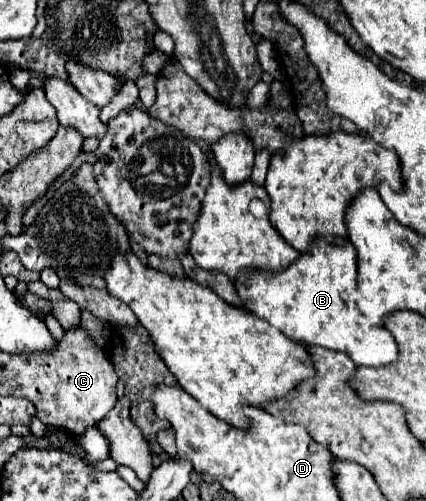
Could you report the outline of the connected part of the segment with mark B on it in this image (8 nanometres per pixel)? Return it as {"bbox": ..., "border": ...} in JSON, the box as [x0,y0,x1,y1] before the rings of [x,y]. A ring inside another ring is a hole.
{"bbox":[236,241,398,367],"border":[[[350,241],[340,243],[316,243],[312,247],[312,255],[300,255],[300,261],[292,263],[286,271],[268,273],[268,271],[244,271],[238,275],[236,291],[244,305],[266,319],[272,327],[280,329],[284,335],[296,341],[306,341],[308,345],[318,345],[332,351],[346,353],[358,367],[386,367],[398,361],[398,345],[394,343],[392,333],[384,327],[372,327],[362,311],[356,305],[356,277],[358,277],[358,263],[356,263],[356,249]]]}

